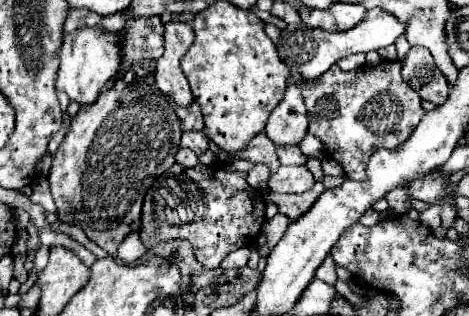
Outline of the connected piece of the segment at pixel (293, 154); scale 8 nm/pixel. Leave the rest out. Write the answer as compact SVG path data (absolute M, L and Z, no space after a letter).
M298 147L278 149L276 153L278 153L280 161L282 161L282 163L288 163L288 165L306 165L306 163L308 163L308 157L306 157Z

